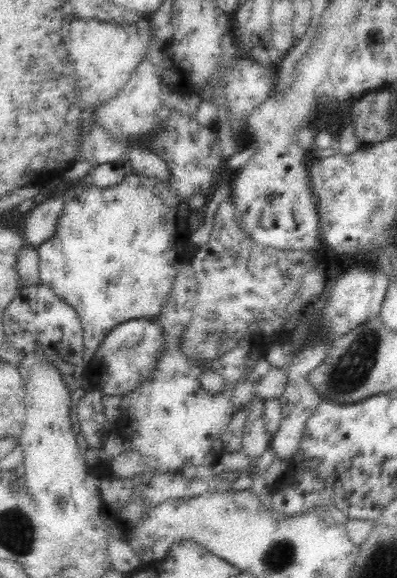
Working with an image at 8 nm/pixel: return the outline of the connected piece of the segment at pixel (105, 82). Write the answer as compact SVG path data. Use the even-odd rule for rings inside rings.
M73 16L64 18L62 22L62 40L64 48L68 50L68 58L72 60L72 68L76 68L78 88L78 104L87 113L91 108L112 100L130 80L132 73L146 56L152 29L147 17L136 16L132 20L115 23L101 22L96 19L80 19ZM146 18L146 20L140 20Z

